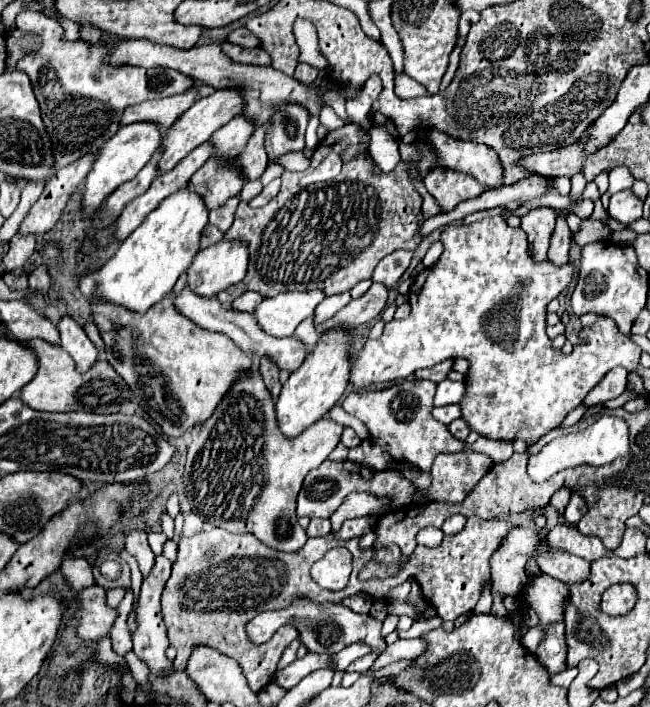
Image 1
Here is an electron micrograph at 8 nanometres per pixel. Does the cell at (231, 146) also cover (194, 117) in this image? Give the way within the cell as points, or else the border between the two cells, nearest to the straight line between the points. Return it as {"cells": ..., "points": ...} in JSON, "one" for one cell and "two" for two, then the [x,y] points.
{"cells":"two","points":[[209,141],[211,136],[214,136],[214,133],[219,131],[219,128],[228,124],[235,116],[243,114]]}

